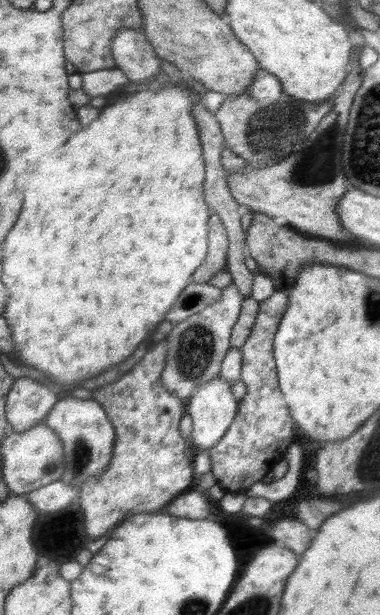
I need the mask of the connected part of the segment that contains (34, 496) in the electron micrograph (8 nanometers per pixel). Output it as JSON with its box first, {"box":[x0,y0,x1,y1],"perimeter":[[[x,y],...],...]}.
{"box":[26,480,79,515],"perimeter":[[[58,480],[26,494],[27,500],[42,515],[60,511],[73,502],[79,489],[70,483]]]}

